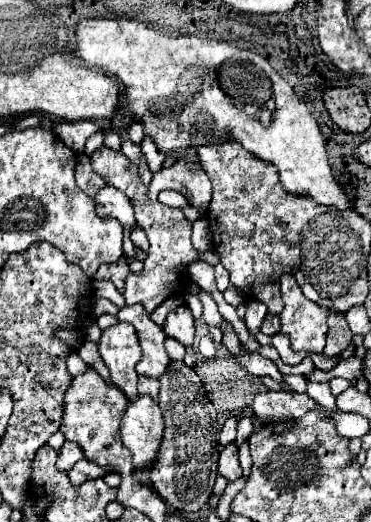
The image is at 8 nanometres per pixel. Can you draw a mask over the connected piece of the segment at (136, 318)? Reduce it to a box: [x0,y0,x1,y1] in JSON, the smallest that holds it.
[118,304,170,380]

